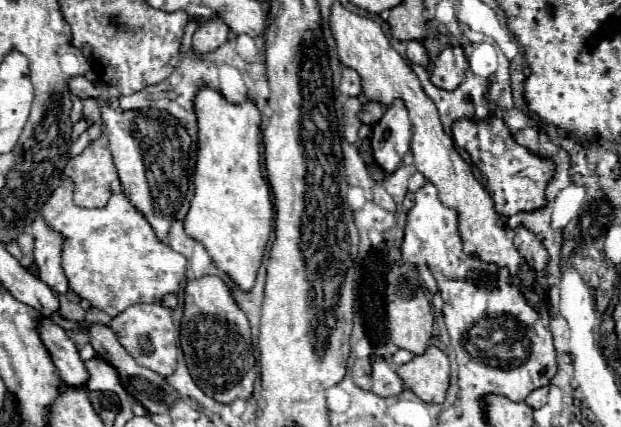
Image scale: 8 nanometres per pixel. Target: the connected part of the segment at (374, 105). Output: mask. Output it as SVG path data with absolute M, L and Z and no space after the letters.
M369 101L367 105L363 105L361 113L359 113L359 119L365 123L365 125L375 125L385 113L385 107L377 101Z

